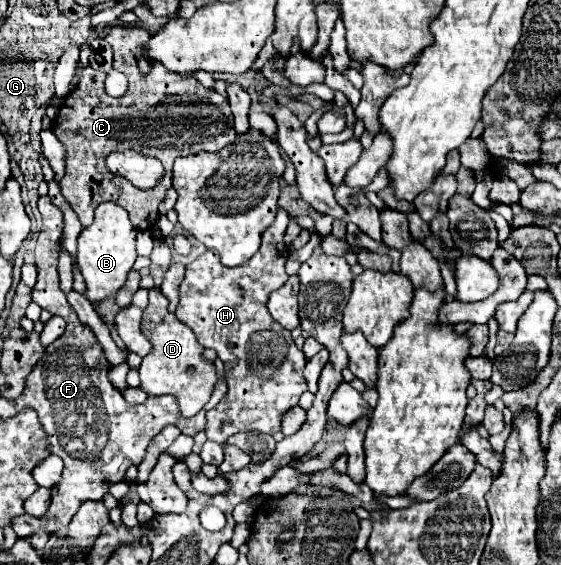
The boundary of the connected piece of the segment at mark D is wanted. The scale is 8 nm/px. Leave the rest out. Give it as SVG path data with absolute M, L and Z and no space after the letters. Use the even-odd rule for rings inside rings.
M152 288L150 290L150 304L144 308L142 322L140 322L142 334L152 342L152 352L142 358L142 364L138 368L140 388L146 394L172 394L178 400L182 416L188 418L204 408L218 378L216 378L216 372L210 370L210 368L214 368L214 364L204 362L200 358L204 348L198 344L194 332L186 324L182 324L172 312L168 312L166 306L168 306L166 298L156 288ZM190 366L196 368L194 376L186 374L186 370Z

